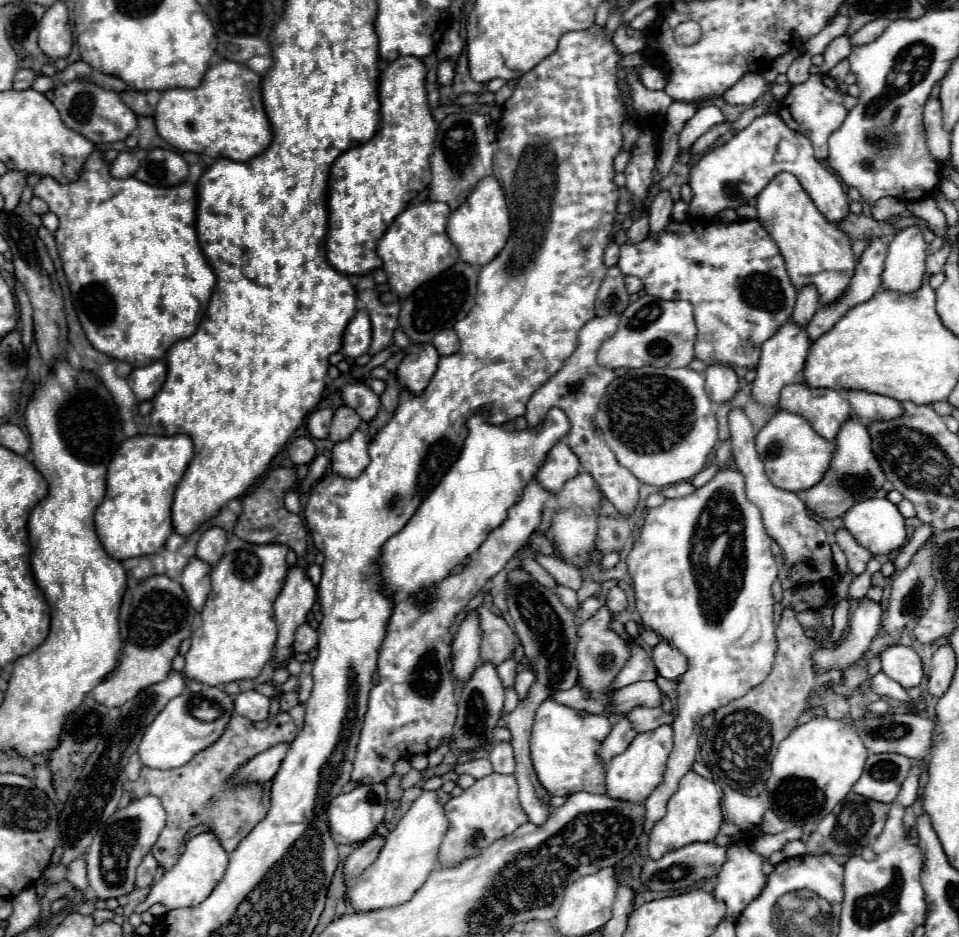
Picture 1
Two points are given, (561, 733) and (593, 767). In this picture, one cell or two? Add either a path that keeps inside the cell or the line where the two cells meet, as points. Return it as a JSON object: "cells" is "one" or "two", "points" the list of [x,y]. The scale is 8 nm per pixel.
{"cells":"one","points":[[560,751],[578,762]]}

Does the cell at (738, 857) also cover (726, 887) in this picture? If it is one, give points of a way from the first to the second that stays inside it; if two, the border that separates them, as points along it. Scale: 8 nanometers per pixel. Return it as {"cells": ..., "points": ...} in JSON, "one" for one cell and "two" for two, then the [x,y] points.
{"cells":"one","points":[[739,872]]}

